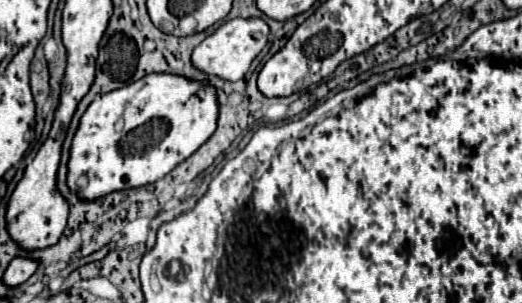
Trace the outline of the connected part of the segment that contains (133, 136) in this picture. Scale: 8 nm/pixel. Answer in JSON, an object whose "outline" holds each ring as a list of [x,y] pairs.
{"outline":[[[147,74],[139,82],[99,96],[79,118],[67,162],[67,186],[83,202],[99,200],[115,190],[153,184],[189,158],[215,132],[219,116],[215,90],[205,82],[193,82],[173,74]]]}

